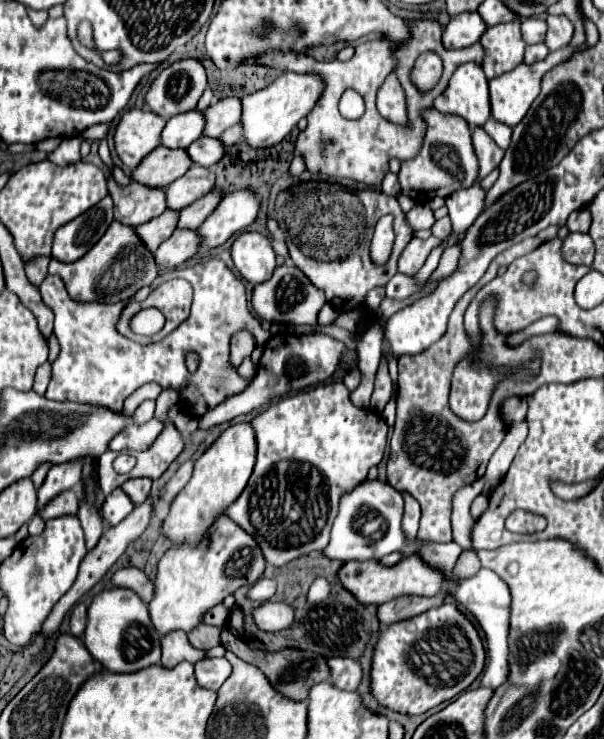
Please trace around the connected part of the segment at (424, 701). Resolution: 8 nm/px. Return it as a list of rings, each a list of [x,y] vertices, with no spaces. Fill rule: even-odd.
[[[442,604],[380,632],[370,666],[370,694],[398,714],[424,714],[464,692],[482,670],[484,648],[476,628],[454,604]]]

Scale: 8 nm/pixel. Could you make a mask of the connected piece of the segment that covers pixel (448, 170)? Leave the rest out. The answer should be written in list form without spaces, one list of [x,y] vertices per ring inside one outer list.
[[[426,108],[424,112],[426,134],[420,152],[412,160],[404,160],[398,172],[402,178],[402,194],[408,194],[416,200],[430,200],[434,196],[450,196],[456,190],[470,188],[476,184],[476,152],[472,148],[470,126],[460,120],[460,116],[444,116],[434,108]]]

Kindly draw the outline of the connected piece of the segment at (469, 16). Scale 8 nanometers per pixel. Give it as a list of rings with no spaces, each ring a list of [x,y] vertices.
[[[464,12],[454,16],[442,32],[442,44],[448,50],[460,50],[472,46],[484,34],[486,24],[478,12]]]

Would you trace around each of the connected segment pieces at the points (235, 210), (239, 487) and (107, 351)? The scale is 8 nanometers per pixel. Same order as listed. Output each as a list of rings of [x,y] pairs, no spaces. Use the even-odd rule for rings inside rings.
[[[238,190],[220,200],[216,210],[198,226],[200,246],[216,248],[230,236],[246,230],[258,214],[260,202],[252,190]]]
[[[238,422],[228,426],[194,462],[194,474],[190,482],[180,490],[174,498],[170,512],[164,520],[164,532],[172,538],[172,542],[190,542],[196,544],[202,540],[206,528],[214,522],[214,514],[220,514],[228,508],[234,498],[244,490],[252,468],[256,462],[256,436],[250,422]],[[178,524],[194,524],[194,526],[178,526]]]
[[[208,260],[208,262],[200,262],[196,266],[190,266],[190,268],[168,270],[164,274],[160,274],[150,286],[138,290],[136,294],[150,294],[158,284],[166,282],[170,278],[184,278],[184,280],[188,280],[192,284],[192,288],[194,288],[194,302],[192,302],[190,316],[174,332],[170,332],[170,336],[166,336],[164,340],[152,342],[152,344],[138,344],[138,342],[128,340],[120,332],[116,332],[116,320],[118,320],[116,312],[126,308],[128,300],[116,302],[116,304],[100,304],[100,302],[98,304],[92,304],[92,302],[80,304],[80,302],[74,302],[68,296],[60,276],[50,276],[48,274],[38,288],[40,288],[42,300],[56,314],[54,334],[58,338],[60,352],[58,352],[58,358],[54,360],[54,364],[52,364],[52,382],[48,386],[48,390],[46,390],[46,398],[48,400],[56,400],[56,402],[66,402],[68,400],[68,402],[78,402],[78,404],[92,404],[96,408],[108,408],[108,410],[120,414],[122,408],[124,408],[124,400],[136,388],[144,386],[146,382],[156,382],[164,390],[172,388],[172,390],[180,392],[180,400],[178,400],[180,410],[184,410],[190,416],[200,418],[204,412],[216,408],[216,404],[222,404],[228,396],[236,396],[236,392],[242,392],[244,388],[248,388],[248,384],[252,382],[252,376],[250,378],[240,376],[238,370],[230,362],[230,338],[232,338],[234,332],[246,328],[246,330],[254,332],[258,344],[266,344],[266,340],[270,338],[270,332],[264,330],[260,326],[260,320],[256,320],[250,314],[248,304],[246,304],[244,284],[226,268],[226,264],[222,260]],[[190,350],[200,354],[200,366],[198,366],[198,370],[194,374],[190,374],[186,370],[186,364],[184,364],[184,354],[188,354]]]

